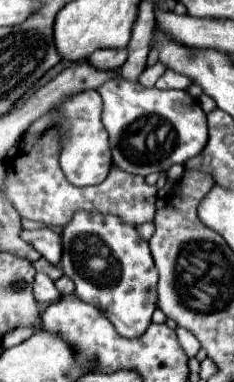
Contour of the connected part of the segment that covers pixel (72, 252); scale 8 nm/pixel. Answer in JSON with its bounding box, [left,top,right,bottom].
[60,211,158,339]

